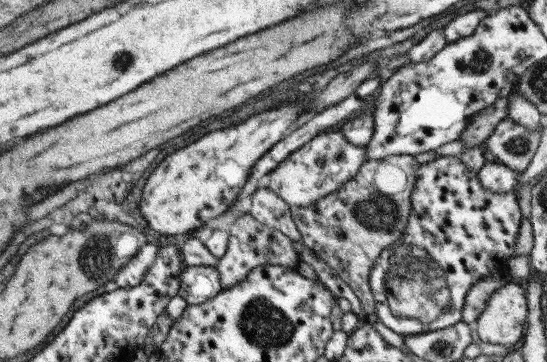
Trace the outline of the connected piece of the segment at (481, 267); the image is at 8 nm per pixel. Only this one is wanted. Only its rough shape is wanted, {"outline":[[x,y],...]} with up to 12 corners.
{"outline":[[459,155],[416,170],[368,275],[399,335],[461,320],[522,217]]}

